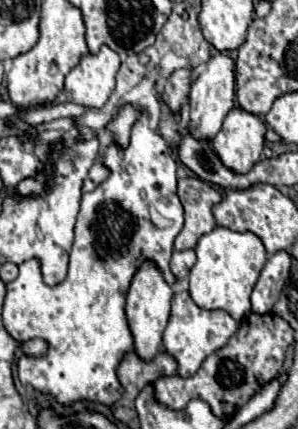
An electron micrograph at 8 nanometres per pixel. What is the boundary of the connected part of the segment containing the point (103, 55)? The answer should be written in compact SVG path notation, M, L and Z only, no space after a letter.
M102 46L98 54L82 56L80 64L66 76L64 90L52 104L74 102L86 108L102 108L116 86L116 72L120 68L120 56L108 46Z

